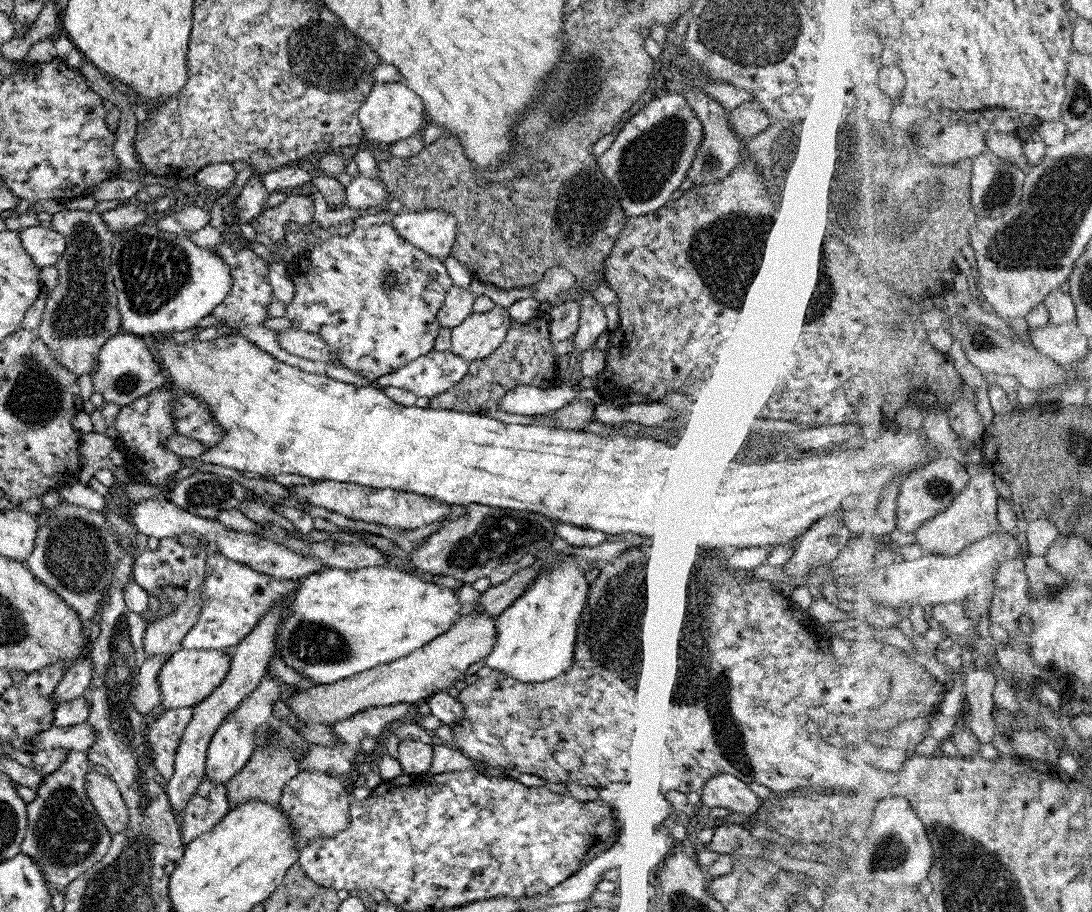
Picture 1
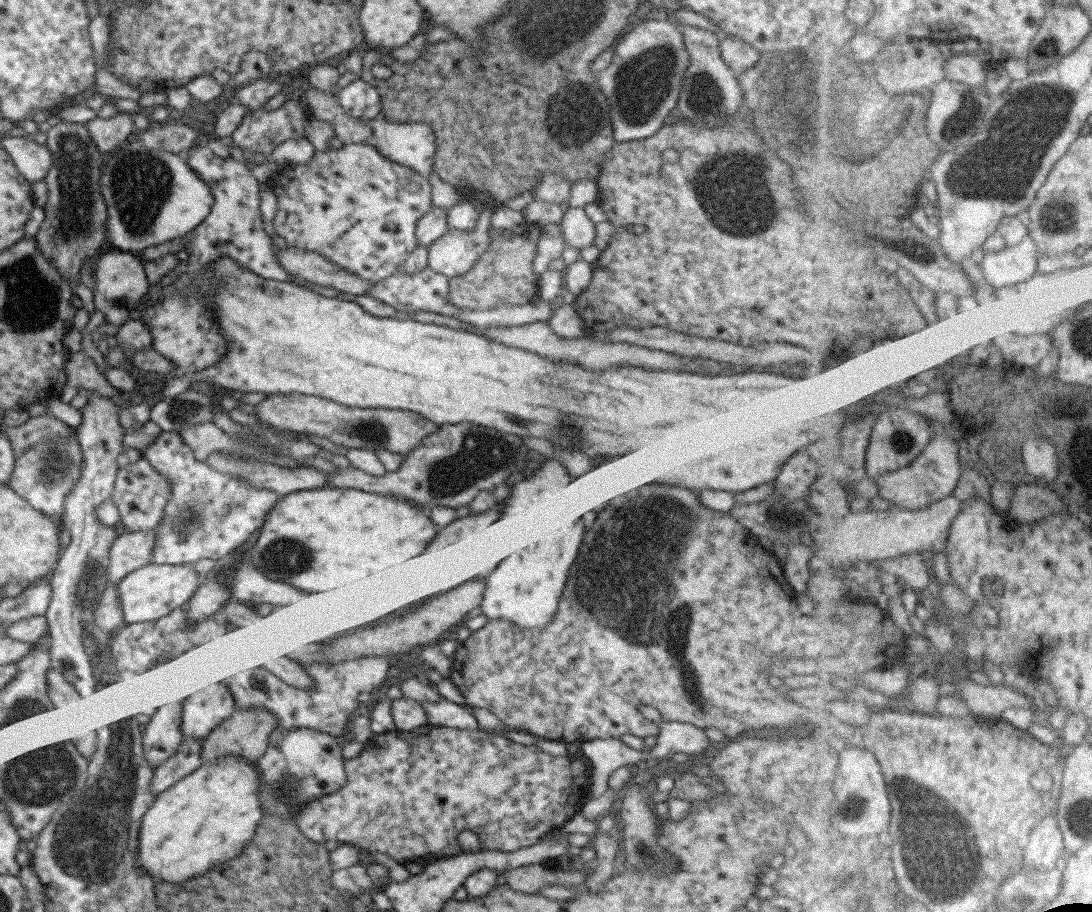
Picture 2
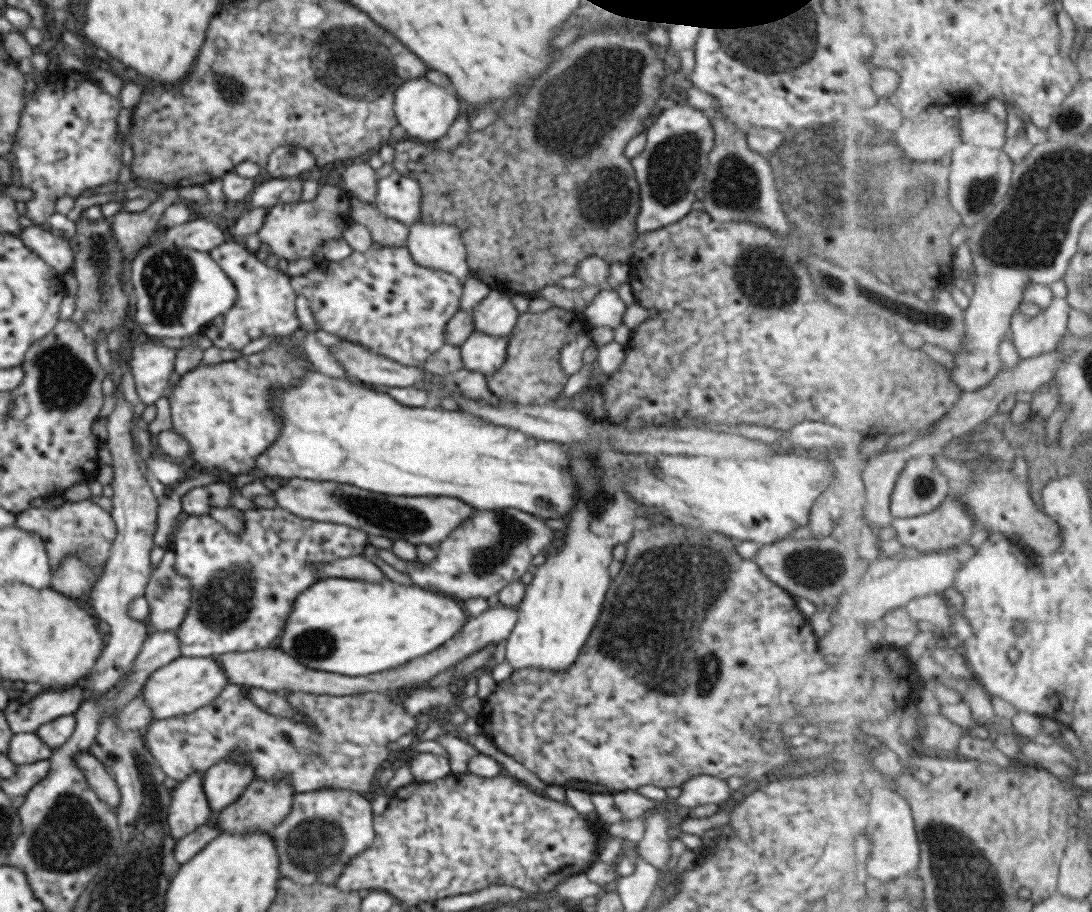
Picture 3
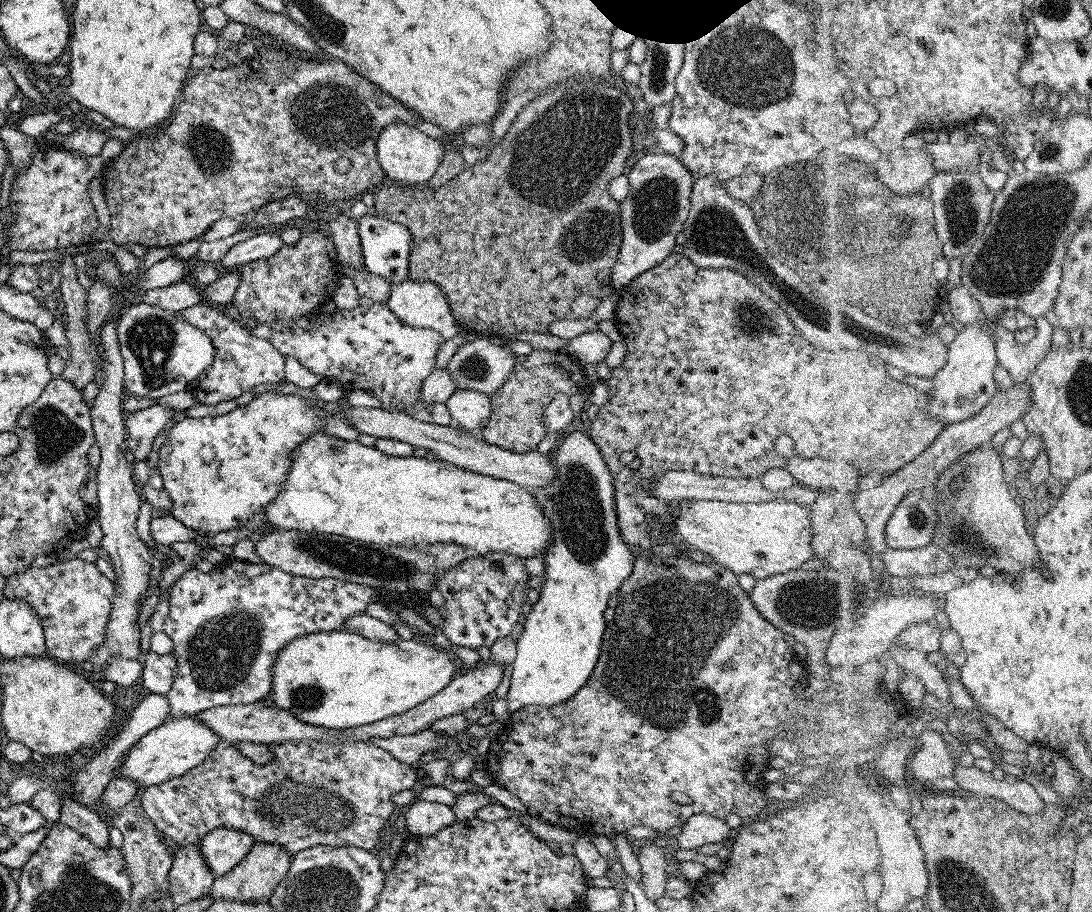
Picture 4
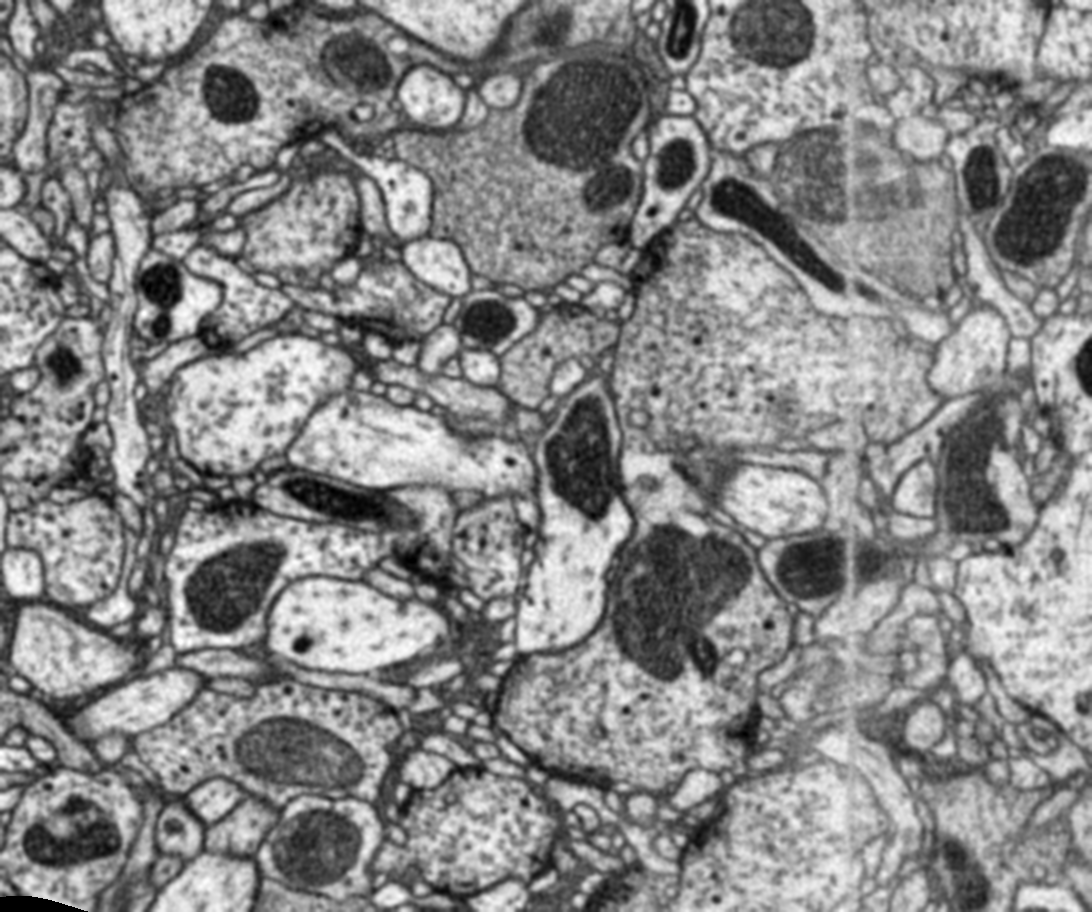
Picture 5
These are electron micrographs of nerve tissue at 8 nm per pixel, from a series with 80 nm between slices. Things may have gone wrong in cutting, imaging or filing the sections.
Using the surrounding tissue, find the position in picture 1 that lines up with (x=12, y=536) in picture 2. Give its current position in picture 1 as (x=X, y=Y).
(x=41, y=627)

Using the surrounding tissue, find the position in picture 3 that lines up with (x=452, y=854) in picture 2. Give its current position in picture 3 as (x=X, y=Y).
(x=478, y=901)

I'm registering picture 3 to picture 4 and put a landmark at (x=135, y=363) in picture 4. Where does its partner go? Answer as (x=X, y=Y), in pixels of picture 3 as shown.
(x=148, y=303)

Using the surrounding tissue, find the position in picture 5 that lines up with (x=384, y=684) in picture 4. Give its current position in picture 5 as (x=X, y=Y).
(x=386, y=633)

